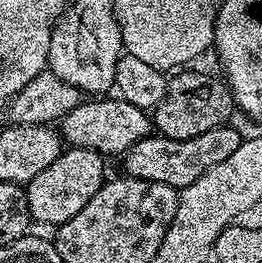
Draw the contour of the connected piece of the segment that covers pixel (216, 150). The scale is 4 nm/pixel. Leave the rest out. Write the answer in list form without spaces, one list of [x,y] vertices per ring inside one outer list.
[[[232,127],[206,130],[206,134],[198,138],[186,138],[185,140],[171,140],[159,134],[150,135],[133,146],[129,152],[124,153],[122,157],[123,175],[162,182],[177,190],[190,186],[198,182],[198,178],[202,178],[206,170],[218,166],[218,162],[230,158],[230,154],[234,154],[234,150],[240,148],[242,133]]]

